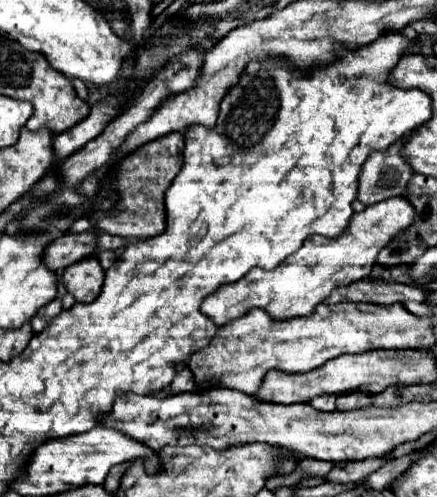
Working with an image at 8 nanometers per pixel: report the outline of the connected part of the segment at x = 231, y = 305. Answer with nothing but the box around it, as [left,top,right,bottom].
[203,196,415,326]

